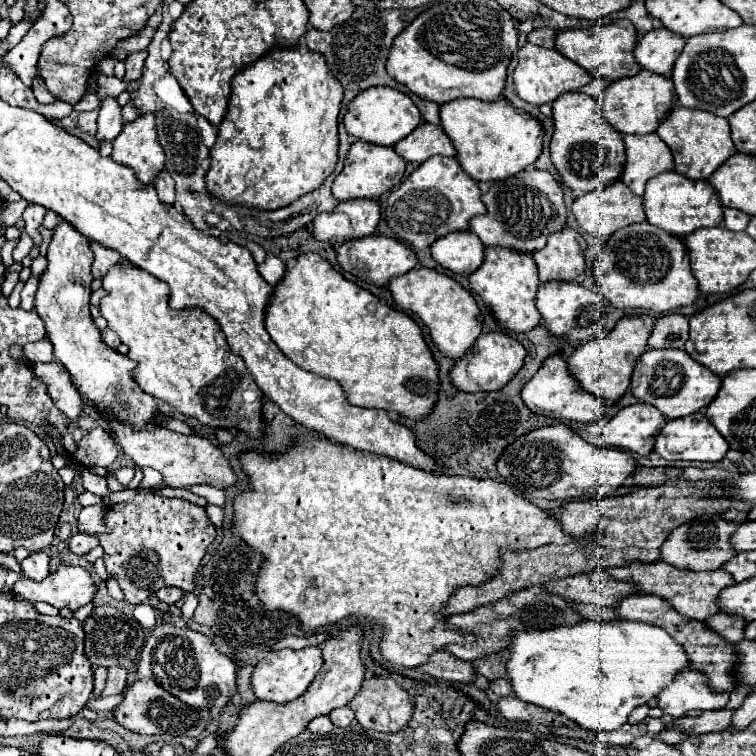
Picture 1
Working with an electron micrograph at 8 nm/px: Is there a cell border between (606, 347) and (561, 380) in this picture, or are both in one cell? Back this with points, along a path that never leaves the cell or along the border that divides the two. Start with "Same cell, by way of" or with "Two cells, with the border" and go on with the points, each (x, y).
Two cells, with the border (566, 361), (570, 375), (576, 379), (577, 384), (585, 392), (593, 393), (593, 396), (599, 397), (600, 401), (602, 401)

